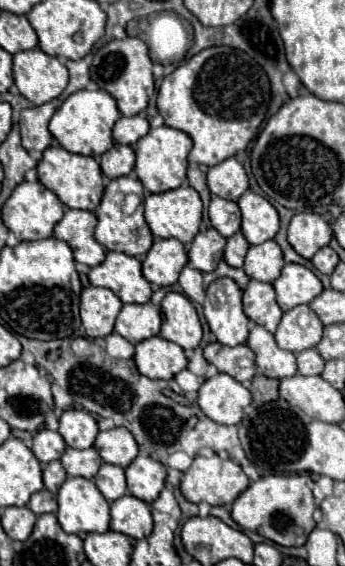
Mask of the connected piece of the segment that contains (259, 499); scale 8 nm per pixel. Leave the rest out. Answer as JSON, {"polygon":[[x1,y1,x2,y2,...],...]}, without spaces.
{"polygon":[[307,474,263,476,251,482,251,486,233,502,231,516,243,530,257,532,279,546,303,546,315,528,313,514,317,507,311,488,313,480]]}

